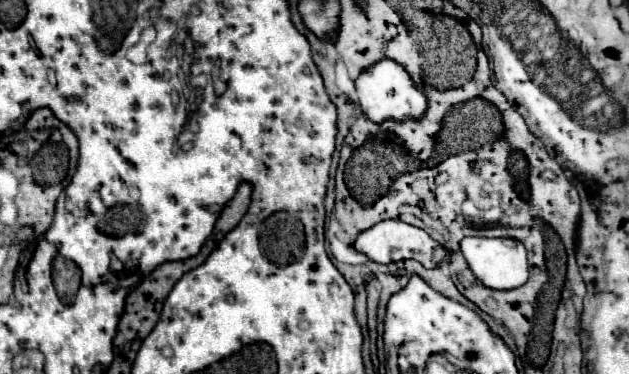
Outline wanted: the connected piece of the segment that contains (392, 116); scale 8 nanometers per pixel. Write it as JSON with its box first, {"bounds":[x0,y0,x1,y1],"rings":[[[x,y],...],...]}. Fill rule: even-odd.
{"bounds":[355,58,429,124],"rings":[[[383,58],[383,60],[371,64],[357,76],[355,94],[357,94],[359,108],[363,108],[365,116],[369,116],[369,119],[377,124],[381,124],[385,120],[395,120],[395,122],[403,122],[407,118],[419,120],[425,116],[425,112],[429,108],[429,102],[427,102],[427,96],[423,94],[423,90],[417,88],[417,84],[403,70],[403,66],[399,66],[397,62],[393,62],[389,58]]]}

